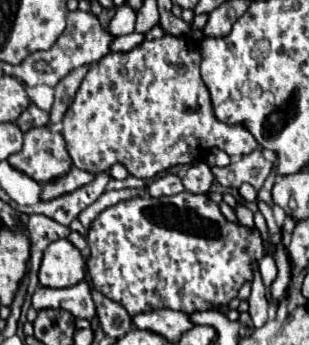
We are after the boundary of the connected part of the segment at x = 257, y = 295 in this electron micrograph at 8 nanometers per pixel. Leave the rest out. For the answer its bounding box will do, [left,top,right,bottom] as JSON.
[249,263,269,327]

